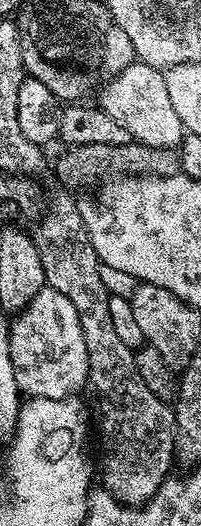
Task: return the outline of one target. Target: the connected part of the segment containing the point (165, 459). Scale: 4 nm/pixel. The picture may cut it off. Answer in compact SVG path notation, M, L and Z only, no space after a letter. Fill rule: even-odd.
M56 195L48 203L48 212L44 215L44 223L34 230L38 257L42 257L44 281L53 287L70 305L74 305L74 313L78 313L78 325L82 325L82 341L86 341L86 357L88 358L88 382L92 387L92 395L96 398L96 419L94 415L94 435L100 438L100 475L104 478L103 490L108 491L119 503L128 507L140 507L149 503L158 493L169 473L173 470L176 454L176 413L165 400L154 397L150 393L146 381L138 373L136 352L128 348L117 336L110 317L110 290L104 283L102 264L94 253L94 245L90 241L90 233L82 221L79 202L68 195Z

